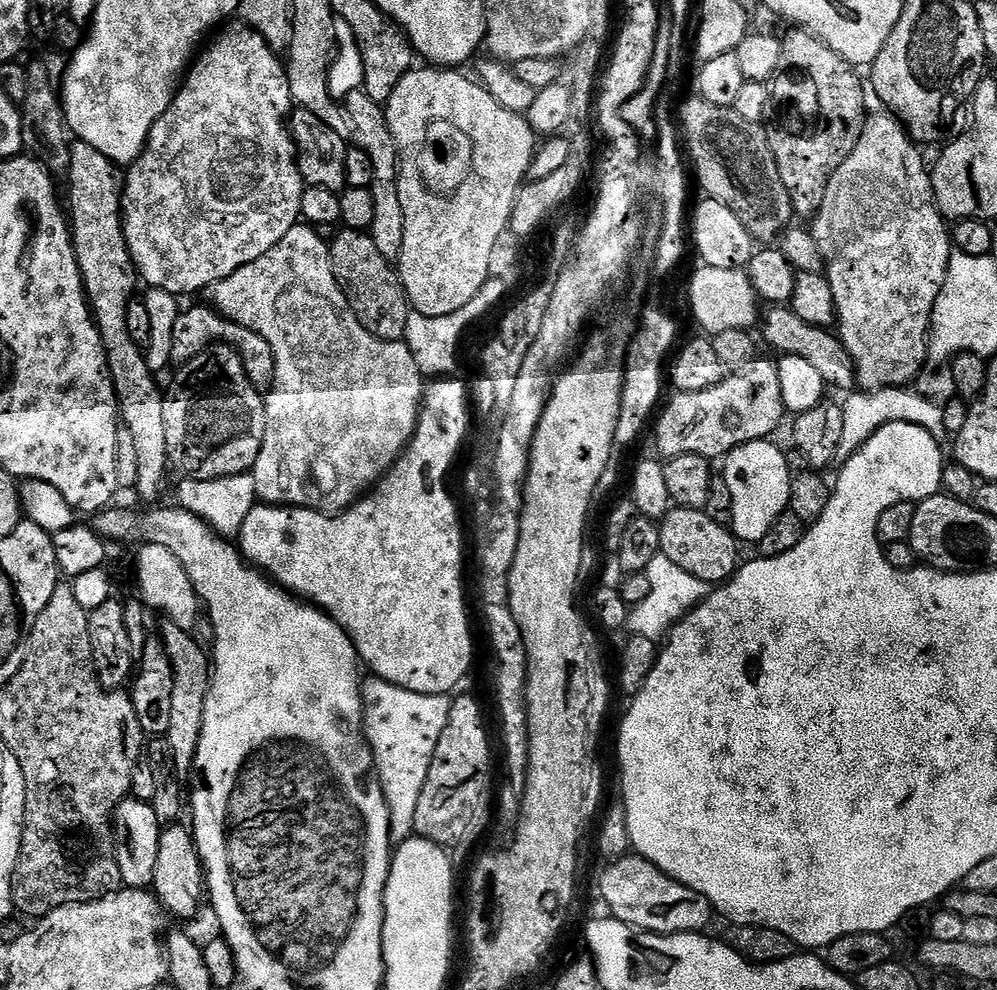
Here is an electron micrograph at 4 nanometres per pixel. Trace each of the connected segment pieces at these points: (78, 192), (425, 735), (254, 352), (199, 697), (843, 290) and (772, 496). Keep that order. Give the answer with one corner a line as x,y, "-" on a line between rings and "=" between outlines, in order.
85,140
71,141
70,166
66,173
68,180
68,196
66,192
66,208
70,213
72,245
76,251
78,270
82,274
84,292
88,296
88,307
92,309
92,318
100,331
102,346
106,350
106,362
114,382
116,404
120,408
120,423
131,431
135,440
136,460
138,461
138,480
134,487
135,494
145,500
145,505
152,506
164,492
164,479
170,473
168,447
166,446
166,410
164,409
164,392
162,384
156,381
157,373
148,365
145,349
139,348
130,339
130,330
126,326
126,306
134,299
132,292
138,285
138,273
130,250
126,246
124,233
124,176
121,169
106,154
94,150
=
379,678
365,679
362,691
364,694
364,736
372,748
372,756
376,759
376,775
380,778
380,785
388,803
388,813
392,816
390,818
392,842
393,845
399,846
404,841
413,839
414,813
418,811
418,798
422,794
422,786
430,770
434,746
438,746
438,738
442,738
442,730
446,730
452,700
448,696
414,694
410,690
402,690
=
207,303
204,304
198,305
197,308
185,307
180,313
178,322
174,322
174,338
170,342
172,364
179,366
186,363
210,344
229,344
242,358
246,366
246,374
253,386
262,394
267,393
276,380
274,350
270,350
270,342
266,342
262,334
254,334
254,330
246,330
246,326
238,326
238,322
227,320
215,308
=
167,618
161,619
158,638
164,643
170,666
174,670
174,691
172,694
172,712
167,740
170,742
170,754
174,754
173,768
182,778
193,775
198,754
198,742
202,738
202,718
206,714
206,694
212,685
212,662
209,653
195,640
192,632
174,626
=
888,114
869,115
865,119
864,129
858,138
858,146
854,146
854,150
850,150
846,162
842,162
842,166
838,166
838,170
834,170
834,174
826,186
822,206
816,211
816,215
811,221
813,224
810,225
811,234
818,242
818,250
822,250
824,272
834,290
838,335
844,344
844,349
852,356
856,367
857,385
865,392
879,392
881,388
902,388
911,385
919,377
924,363
928,360
928,333
932,327
934,302
946,282
946,270
954,251
949,225
936,205
929,165
927,163
924,165
919,150
921,151
899,120
=
765,438
738,446
733,452
728,453
723,461
725,464
722,478
726,486
730,486
730,494
734,498
734,514
730,527
737,541
745,545
746,543
752,546
759,545
760,540
766,538
766,530
770,530
770,526
774,526
774,522
778,522
778,518
789,511
790,486
794,472
793,469
788,469
787,458
789,457
778,446
772,444
771,439

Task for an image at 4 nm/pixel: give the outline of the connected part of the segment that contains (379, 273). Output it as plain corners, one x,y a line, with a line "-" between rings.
343,229
331,241
329,248
334,276
362,326
375,337
386,341
401,341
412,307
393,263
383,258
372,236
365,231

